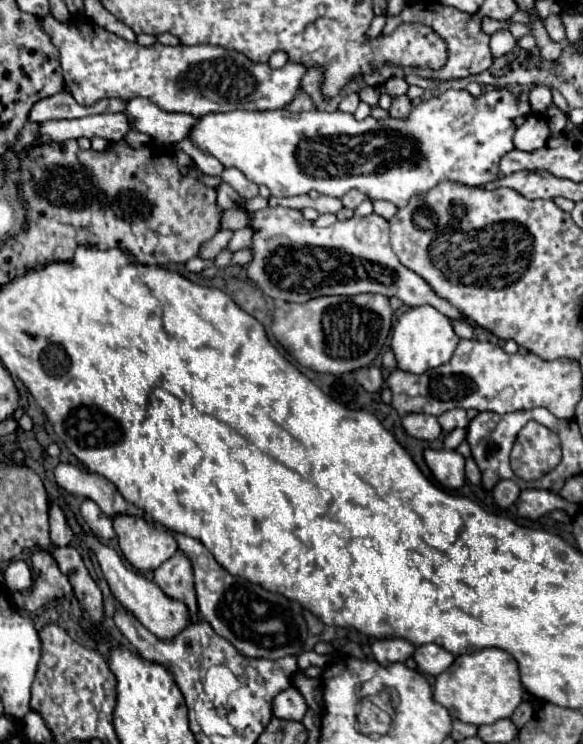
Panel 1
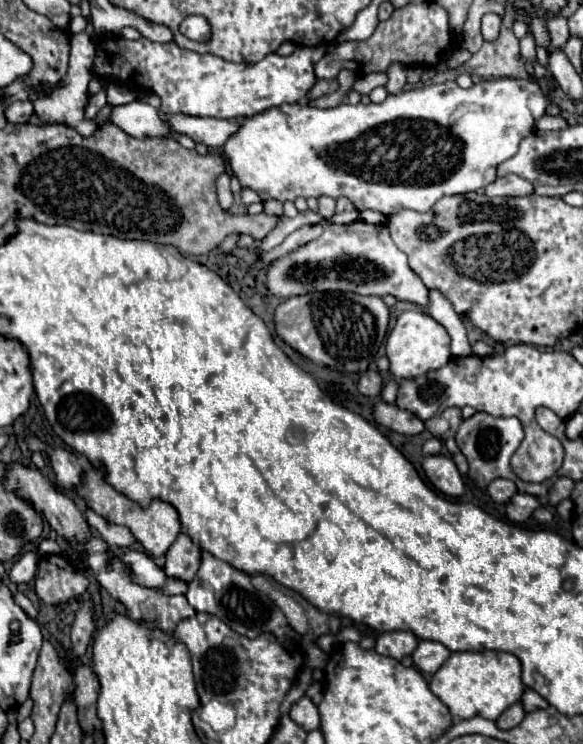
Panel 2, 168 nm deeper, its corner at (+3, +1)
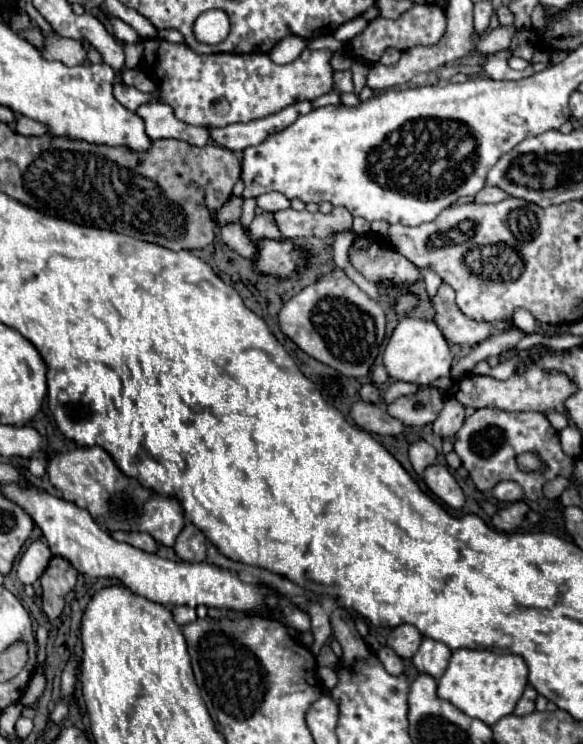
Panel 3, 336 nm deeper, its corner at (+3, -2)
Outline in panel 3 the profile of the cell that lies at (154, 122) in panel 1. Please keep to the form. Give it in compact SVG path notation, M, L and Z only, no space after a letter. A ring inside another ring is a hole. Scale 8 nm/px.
M309 100L295 102L293 106L287 106L279 114L273 114L271 118L259 118L259 120L247 122L247 124L229 124L223 128L209 128L209 138L211 138L211 142L215 142L227 150L241 152L247 146L255 146L255 144L263 142L269 134L295 122L295 118L299 114L307 114L311 110L313 110L313 102L309 102Z

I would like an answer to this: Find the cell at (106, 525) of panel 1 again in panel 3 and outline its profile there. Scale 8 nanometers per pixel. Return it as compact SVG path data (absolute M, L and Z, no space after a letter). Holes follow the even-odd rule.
M113 532L111 536L115 540L127 542L131 546L135 546L135 548L145 550L145 552L155 552L157 550L157 542L149 534L143 534L143 532Z

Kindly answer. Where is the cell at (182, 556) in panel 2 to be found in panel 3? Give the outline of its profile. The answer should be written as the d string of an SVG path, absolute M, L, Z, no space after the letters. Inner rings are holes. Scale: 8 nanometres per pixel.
M191 522L185 524L181 534L177 536L175 542L175 554L183 562L203 562L207 558L207 546L205 546L205 536L201 530L197 530Z

